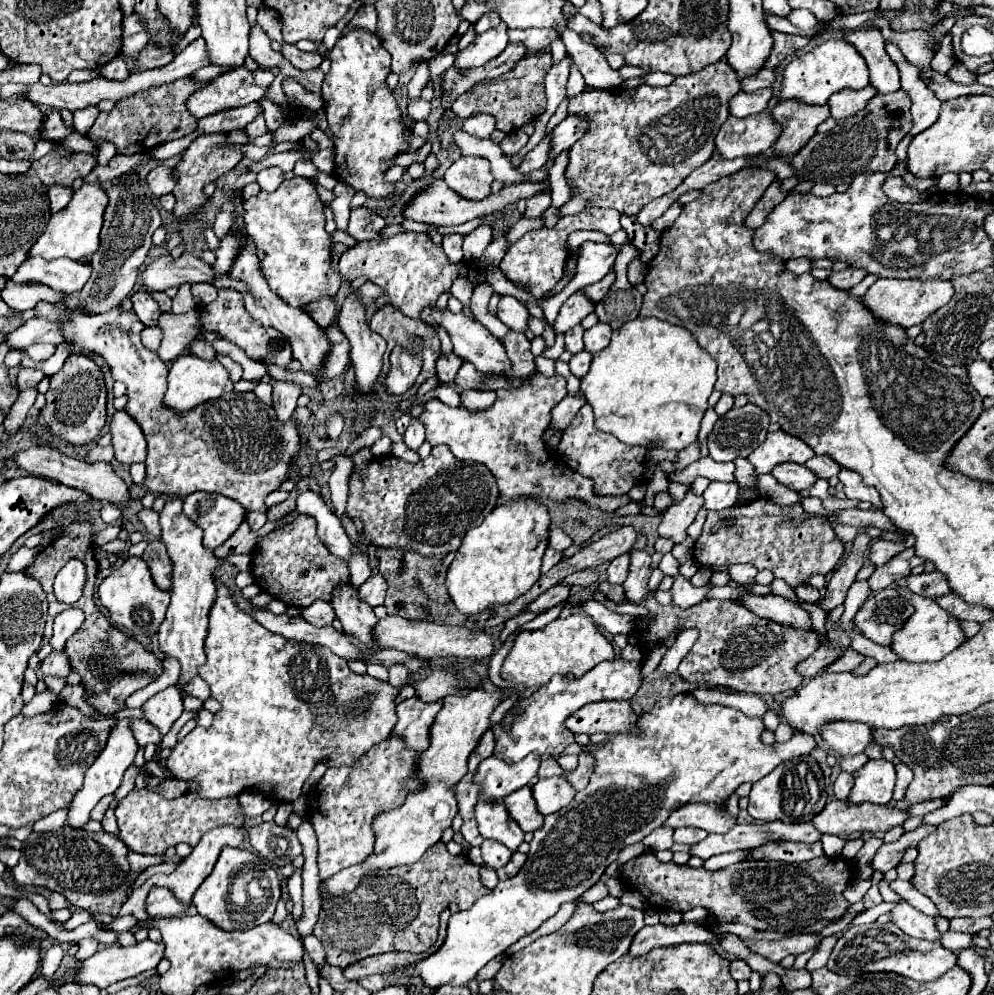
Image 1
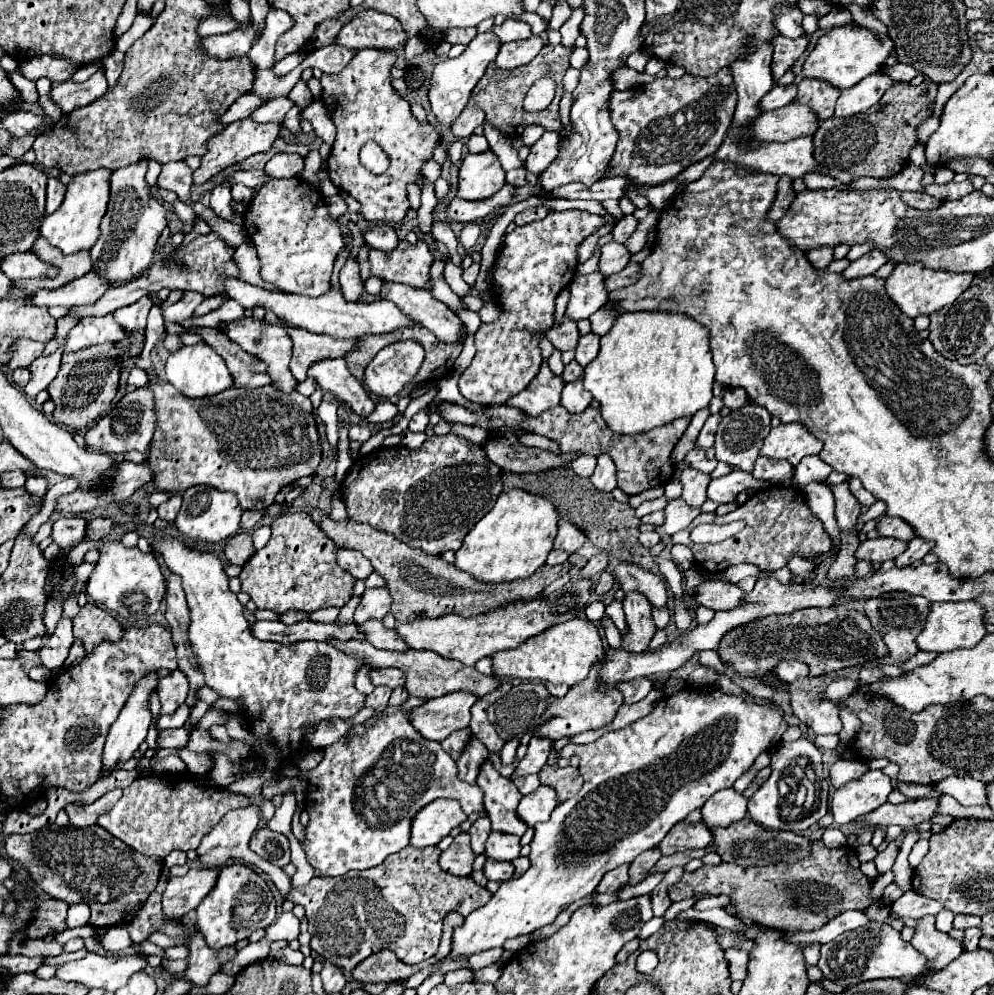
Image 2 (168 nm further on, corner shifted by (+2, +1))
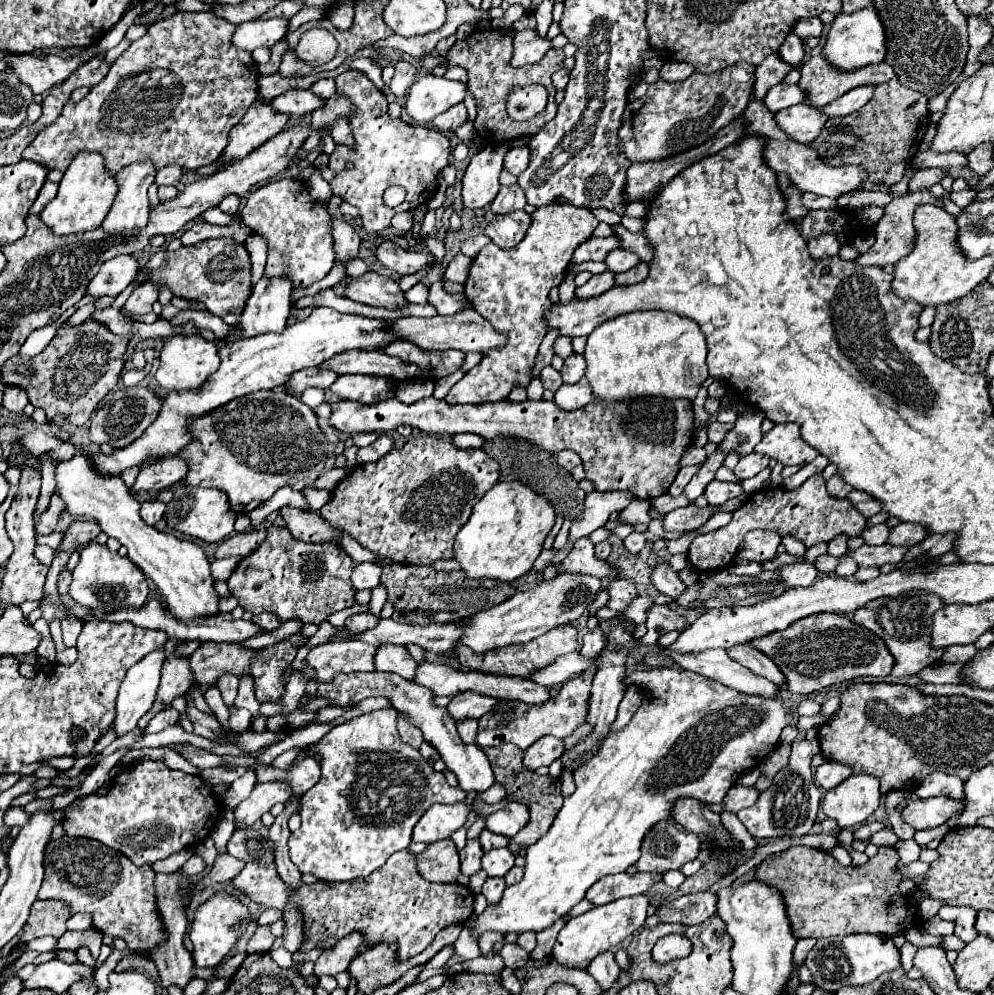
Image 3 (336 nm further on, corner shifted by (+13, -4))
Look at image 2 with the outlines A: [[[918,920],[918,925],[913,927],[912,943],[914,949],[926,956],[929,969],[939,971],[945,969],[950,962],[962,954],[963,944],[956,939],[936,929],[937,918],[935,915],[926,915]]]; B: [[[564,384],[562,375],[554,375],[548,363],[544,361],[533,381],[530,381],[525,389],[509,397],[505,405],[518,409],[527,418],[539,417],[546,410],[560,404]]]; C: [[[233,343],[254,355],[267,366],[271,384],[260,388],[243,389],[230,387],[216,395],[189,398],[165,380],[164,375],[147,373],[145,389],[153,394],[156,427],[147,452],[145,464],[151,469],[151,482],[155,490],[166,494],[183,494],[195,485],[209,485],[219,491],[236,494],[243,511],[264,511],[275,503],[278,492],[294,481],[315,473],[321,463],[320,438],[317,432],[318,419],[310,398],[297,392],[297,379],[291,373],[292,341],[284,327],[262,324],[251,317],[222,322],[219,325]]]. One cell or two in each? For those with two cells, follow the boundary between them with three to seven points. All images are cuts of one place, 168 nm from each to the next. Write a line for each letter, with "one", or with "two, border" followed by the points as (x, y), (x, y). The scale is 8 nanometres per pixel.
A: one
B: one
C: two, border (271, 383), (279, 391), (285, 393), (296, 392)

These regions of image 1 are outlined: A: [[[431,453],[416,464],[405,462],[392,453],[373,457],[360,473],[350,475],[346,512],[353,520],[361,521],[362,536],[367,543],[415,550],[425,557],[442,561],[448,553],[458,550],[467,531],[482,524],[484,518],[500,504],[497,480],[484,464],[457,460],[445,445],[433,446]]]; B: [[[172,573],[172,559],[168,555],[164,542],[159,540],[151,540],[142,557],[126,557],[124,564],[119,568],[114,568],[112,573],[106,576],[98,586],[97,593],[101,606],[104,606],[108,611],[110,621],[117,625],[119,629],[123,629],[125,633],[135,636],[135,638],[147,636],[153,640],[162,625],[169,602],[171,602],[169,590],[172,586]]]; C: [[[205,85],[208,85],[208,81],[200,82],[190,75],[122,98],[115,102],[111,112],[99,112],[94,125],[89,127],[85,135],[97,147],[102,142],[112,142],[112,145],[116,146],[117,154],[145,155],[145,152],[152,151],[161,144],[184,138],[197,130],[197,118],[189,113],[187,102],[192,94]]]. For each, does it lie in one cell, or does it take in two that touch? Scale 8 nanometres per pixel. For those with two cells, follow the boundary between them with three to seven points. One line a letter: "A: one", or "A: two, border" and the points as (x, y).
A: one
B: two, border (141, 557), (147, 564), (153, 581), (160, 588), (168, 591)
C: one

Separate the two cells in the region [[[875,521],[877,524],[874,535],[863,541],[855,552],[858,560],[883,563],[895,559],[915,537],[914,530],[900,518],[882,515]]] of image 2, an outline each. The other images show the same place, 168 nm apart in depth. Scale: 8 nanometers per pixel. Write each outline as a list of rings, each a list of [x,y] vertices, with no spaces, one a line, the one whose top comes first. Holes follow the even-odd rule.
[[[882,515],[875,521],[877,524],[874,535],[901,539],[907,542],[910,542],[915,537],[914,530],[910,528],[910,525],[906,524],[906,521],[900,518]]]
[[[872,535],[860,544],[855,557],[867,562],[877,561],[883,563],[889,559],[895,559],[907,549],[908,542],[901,539],[893,539],[886,536]]]

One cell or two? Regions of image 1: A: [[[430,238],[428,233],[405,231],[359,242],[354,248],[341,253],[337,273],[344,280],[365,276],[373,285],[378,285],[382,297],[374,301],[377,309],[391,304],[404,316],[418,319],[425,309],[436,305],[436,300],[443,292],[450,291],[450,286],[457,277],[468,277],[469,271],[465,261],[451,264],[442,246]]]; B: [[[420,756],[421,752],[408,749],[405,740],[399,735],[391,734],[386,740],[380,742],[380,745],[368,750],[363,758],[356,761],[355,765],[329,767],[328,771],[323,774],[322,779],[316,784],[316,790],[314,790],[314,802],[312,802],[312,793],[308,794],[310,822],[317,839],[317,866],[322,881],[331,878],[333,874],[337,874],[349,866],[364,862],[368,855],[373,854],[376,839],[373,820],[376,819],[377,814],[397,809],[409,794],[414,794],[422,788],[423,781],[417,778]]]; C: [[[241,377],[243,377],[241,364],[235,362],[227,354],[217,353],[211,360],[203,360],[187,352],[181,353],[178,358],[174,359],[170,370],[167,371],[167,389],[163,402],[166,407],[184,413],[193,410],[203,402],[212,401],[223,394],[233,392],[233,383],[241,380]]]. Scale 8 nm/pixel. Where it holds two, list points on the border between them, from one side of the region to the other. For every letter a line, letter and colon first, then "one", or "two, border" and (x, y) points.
A: one
B: one
C: two, border (214, 355), (225, 367), (233, 382)

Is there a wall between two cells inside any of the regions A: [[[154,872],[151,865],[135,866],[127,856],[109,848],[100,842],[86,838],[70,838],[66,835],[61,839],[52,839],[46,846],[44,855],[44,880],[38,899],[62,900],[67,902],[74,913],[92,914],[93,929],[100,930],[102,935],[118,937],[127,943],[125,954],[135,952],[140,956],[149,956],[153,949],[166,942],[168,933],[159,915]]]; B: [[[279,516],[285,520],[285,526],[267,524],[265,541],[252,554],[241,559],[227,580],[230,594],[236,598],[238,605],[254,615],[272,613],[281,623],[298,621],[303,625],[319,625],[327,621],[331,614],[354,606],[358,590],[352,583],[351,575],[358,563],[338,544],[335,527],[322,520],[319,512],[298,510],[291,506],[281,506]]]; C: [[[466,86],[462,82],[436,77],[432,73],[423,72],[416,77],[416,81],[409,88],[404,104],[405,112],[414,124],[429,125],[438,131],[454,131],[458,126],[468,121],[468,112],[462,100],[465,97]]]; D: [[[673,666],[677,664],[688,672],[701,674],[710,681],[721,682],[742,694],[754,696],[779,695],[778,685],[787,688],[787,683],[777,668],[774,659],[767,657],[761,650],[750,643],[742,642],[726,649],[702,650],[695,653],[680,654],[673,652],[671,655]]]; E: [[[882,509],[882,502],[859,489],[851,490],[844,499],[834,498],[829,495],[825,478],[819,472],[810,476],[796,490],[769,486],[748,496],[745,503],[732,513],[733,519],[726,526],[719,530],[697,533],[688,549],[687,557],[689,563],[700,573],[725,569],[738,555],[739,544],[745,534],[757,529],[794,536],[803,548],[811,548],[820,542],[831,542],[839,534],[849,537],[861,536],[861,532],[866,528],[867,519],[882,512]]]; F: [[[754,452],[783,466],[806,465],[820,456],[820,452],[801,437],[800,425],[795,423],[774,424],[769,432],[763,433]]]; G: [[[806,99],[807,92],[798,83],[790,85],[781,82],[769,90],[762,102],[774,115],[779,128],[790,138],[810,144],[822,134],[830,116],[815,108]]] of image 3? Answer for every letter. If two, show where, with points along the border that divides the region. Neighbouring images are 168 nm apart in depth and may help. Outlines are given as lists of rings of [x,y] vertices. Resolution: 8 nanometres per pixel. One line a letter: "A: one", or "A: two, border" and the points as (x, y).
A: one
B: two, border (285, 525), (294, 537), (303, 541), (317, 542), (328, 540), (337, 542)
C: two, border (461, 102), (459, 101), (446, 110), (442, 110), (431, 123)
D: two, border (726, 649), (725, 653), (729, 657), (754, 673), (763, 675), (777, 685)
E: two, border (846, 496), (856, 508), (866, 519)
F: one
G: two, border (805, 101), (784, 107), (773, 114)

